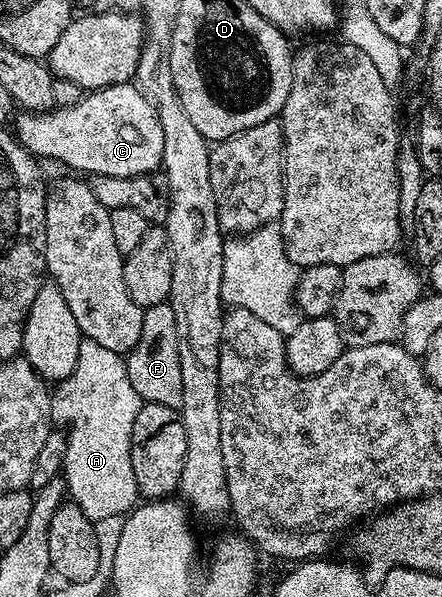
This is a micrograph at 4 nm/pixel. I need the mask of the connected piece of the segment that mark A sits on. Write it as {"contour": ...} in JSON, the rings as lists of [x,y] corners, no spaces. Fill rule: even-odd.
{"contour":[[[83,338],[79,343],[79,355],[73,372],[56,386],[59,387],[54,387],[51,395],[52,423],[68,422],[71,425],[71,429],[66,431],[70,443],[67,455],[63,459],[61,474],[66,493],[89,516],[91,522],[102,524],[110,518],[122,519],[135,509],[141,498],[137,480],[133,480],[131,441],[133,420],[137,420],[137,412],[144,404],[143,399],[137,396],[137,388],[129,384],[129,372],[124,355],[109,352],[109,348],[101,348],[101,344]]]}

